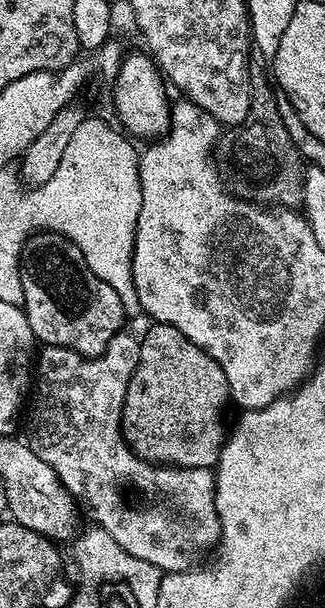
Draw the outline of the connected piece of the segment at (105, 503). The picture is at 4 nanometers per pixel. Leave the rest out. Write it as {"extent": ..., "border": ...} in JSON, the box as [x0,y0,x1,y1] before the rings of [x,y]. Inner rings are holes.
{"extent":[28,330,216,574],"border":[[[125,330],[115,332],[106,349],[98,356],[81,356],[70,348],[43,347],[36,356],[36,383],[32,388],[34,405],[30,408],[28,440],[34,453],[44,458],[44,462],[52,466],[52,470],[56,470],[60,482],[75,501],[86,500],[86,508],[94,519],[91,521],[97,527],[108,530],[108,534],[112,534],[112,538],[116,538],[116,542],[120,542],[120,546],[124,546],[124,550],[132,554],[132,558],[140,558],[169,574],[174,572],[174,564],[166,564],[162,556],[174,556],[174,548],[178,548],[178,544],[190,544],[190,540],[186,540],[186,532],[190,532],[190,528],[198,528],[198,532],[206,532],[206,528],[216,528],[216,476],[209,468],[155,466],[140,459],[130,449],[126,437],[122,435],[122,399],[126,397],[128,382],[134,373],[134,361],[139,358],[139,337]],[[121,480],[143,488],[150,496],[159,496],[166,504],[154,504],[151,508],[122,508],[118,501],[118,492],[114,489]]]}

